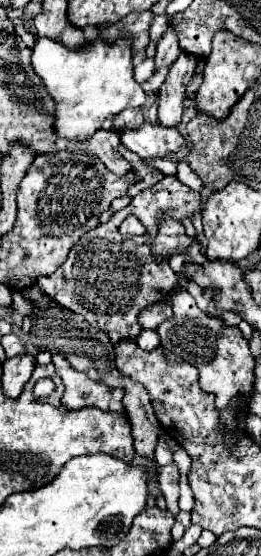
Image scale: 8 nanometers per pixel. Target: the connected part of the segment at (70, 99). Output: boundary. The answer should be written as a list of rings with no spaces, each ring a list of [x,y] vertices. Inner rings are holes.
[[[47,36],[37,38],[31,64],[57,102],[55,130],[59,136],[87,140],[101,128],[107,116],[115,116],[131,106],[143,106],[145,92],[133,76],[135,66],[131,50],[131,38],[117,38],[115,42],[95,38],[79,48],[69,48]]]

